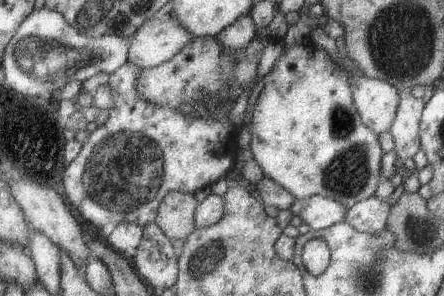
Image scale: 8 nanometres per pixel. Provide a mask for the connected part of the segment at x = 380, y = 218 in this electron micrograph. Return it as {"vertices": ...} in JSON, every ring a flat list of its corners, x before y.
{"vertices":[[372,195,356,204,345,212,346,221,355,231,368,234,378,234,386,228,391,206,386,199]]}

